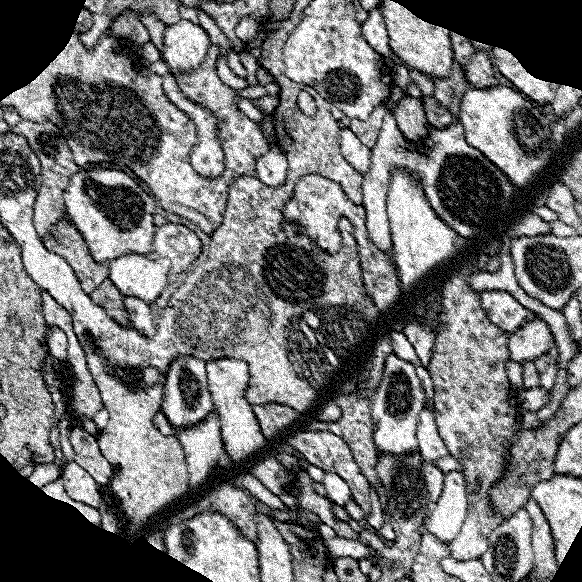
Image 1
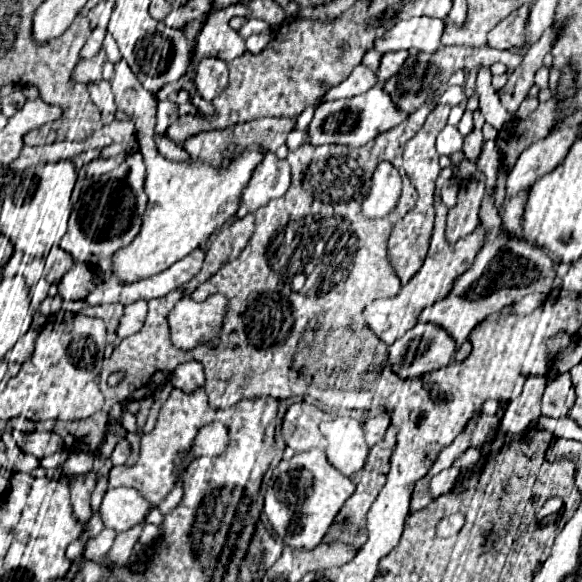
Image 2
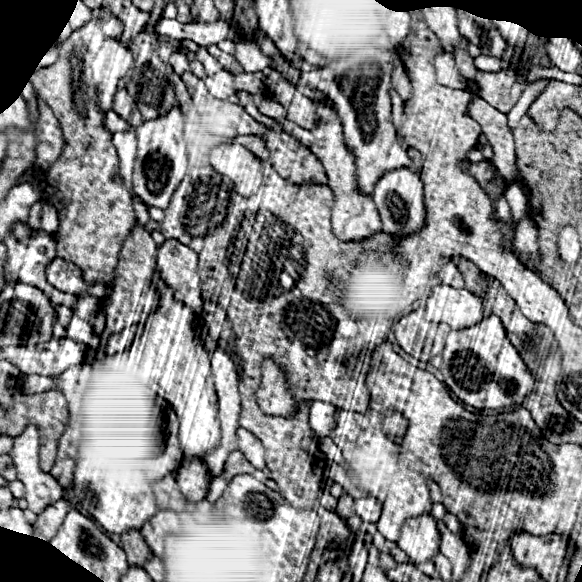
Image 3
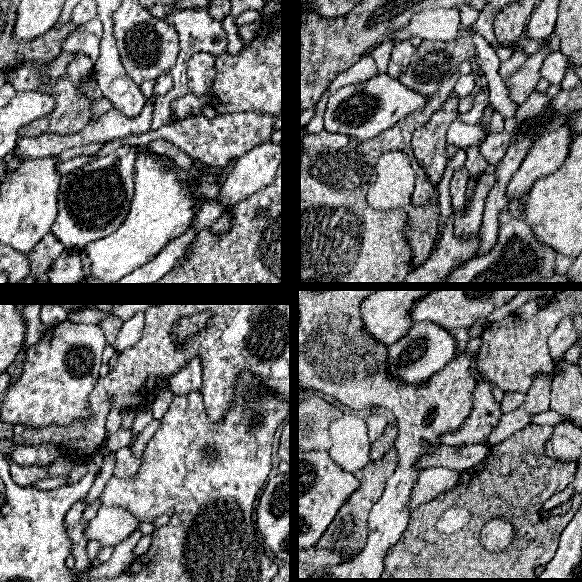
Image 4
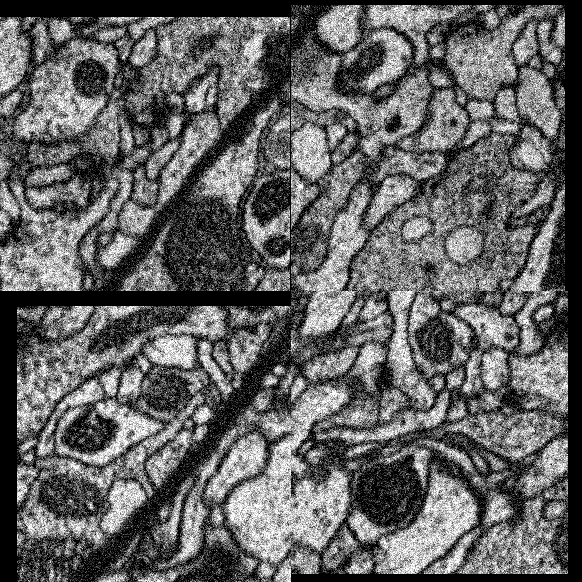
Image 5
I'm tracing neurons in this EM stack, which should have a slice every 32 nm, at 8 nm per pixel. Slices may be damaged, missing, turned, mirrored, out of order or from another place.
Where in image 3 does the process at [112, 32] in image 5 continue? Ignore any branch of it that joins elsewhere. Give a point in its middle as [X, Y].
[218, 486]

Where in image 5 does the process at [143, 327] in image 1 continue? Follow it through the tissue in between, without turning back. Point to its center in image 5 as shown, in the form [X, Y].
[337, 133]

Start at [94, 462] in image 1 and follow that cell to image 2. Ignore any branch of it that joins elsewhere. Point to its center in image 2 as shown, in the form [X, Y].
[523, 410]

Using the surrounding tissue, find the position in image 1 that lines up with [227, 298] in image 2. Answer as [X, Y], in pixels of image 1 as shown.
[331, 249]

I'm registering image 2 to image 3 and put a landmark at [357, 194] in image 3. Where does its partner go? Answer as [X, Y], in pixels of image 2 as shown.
[407, 311]

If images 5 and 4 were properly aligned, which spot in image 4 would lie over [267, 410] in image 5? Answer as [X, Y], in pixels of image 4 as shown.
[569, 110]

